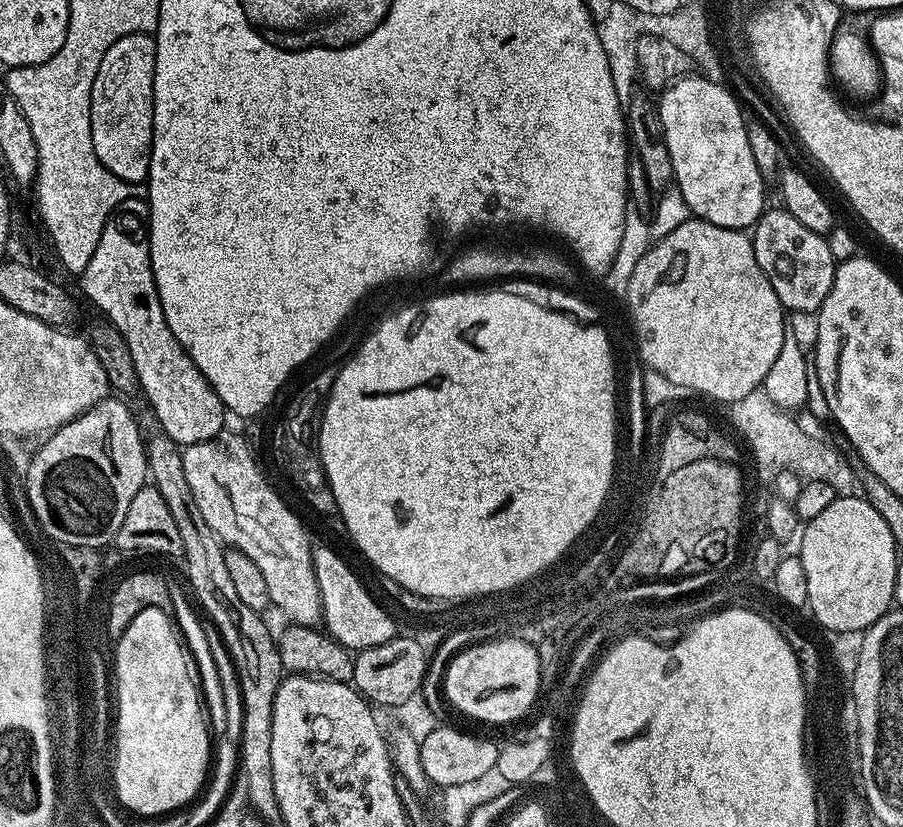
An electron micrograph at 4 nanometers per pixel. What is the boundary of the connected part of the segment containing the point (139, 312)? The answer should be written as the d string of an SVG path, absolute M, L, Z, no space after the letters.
M127 200L122 202L118 211L109 218L102 230L102 238L98 238L98 250L94 250L94 258L90 258L90 266L79 277L84 292L101 308L107 321L121 332L122 338L133 355L133 368L137 372L137 382L142 396L148 399L147 407L162 430L175 444L187 446L204 444L215 436L221 435L224 427L224 403L218 394L208 385L206 378L194 366L190 354L174 338L170 326L166 326L166 314L162 314L162 302L158 298L158 290L152 273L150 262L150 246L148 245L148 201Z

